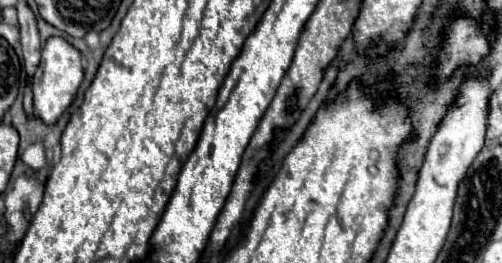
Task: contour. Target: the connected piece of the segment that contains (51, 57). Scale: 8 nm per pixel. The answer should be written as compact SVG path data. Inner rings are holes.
M53 36L41 50L41 62L33 76L33 104L37 106L37 116L45 124L53 124L71 104L77 94L77 88L83 80L83 56L81 52L71 46L65 38Z

